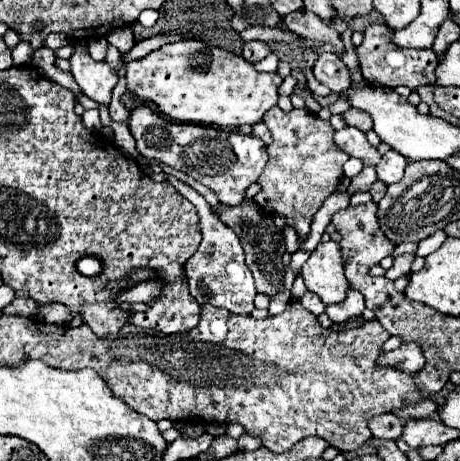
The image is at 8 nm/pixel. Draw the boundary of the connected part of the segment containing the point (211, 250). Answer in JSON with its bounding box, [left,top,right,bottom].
[163,176,255,314]

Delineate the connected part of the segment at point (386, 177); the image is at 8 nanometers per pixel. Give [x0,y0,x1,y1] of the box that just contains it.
[375,150,407,186]

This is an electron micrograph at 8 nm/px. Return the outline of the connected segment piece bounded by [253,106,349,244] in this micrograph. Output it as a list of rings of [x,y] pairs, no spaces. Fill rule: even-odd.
[[[273,106],[263,116],[263,124],[269,128],[273,142],[267,146],[267,168],[257,180],[261,192],[253,200],[267,214],[283,216],[285,226],[295,228],[301,244],[309,236],[315,212],[337,190],[337,184],[343,178],[343,164],[349,156],[333,142],[335,130],[331,124],[309,110],[293,108],[291,112],[283,112],[279,106]]]

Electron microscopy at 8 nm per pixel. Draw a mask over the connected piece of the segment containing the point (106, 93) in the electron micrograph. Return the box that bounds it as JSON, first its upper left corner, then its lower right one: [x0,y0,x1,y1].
[69,44,119,106]

